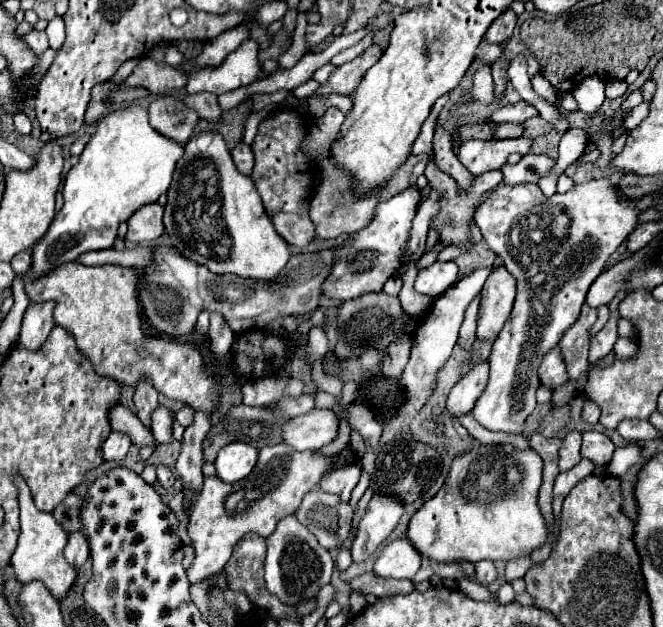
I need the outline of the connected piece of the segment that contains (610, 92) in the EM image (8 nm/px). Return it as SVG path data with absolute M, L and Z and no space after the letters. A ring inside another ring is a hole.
M610 80L606 82L606 98L620 98L626 92L626 80Z

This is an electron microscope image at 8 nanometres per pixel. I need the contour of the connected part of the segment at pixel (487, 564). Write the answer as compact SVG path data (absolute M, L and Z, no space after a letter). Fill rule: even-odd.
M482 560L476 564L476 580L482 586L488 586L490 582L496 582L498 574L496 574L496 566L492 560Z

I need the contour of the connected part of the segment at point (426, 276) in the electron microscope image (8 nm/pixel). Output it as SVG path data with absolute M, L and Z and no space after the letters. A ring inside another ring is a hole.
M434 262L432 266L420 270L414 288L424 296L438 298L456 282L458 282L458 266L454 262Z

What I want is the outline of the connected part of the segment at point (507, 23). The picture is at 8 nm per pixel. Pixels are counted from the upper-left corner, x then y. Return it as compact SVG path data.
M506 10L502 16L496 18L494 24L490 24L484 40L488 44L502 44L502 42L508 42L510 36L512 36L512 30L516 26L516 14L512 10Z

